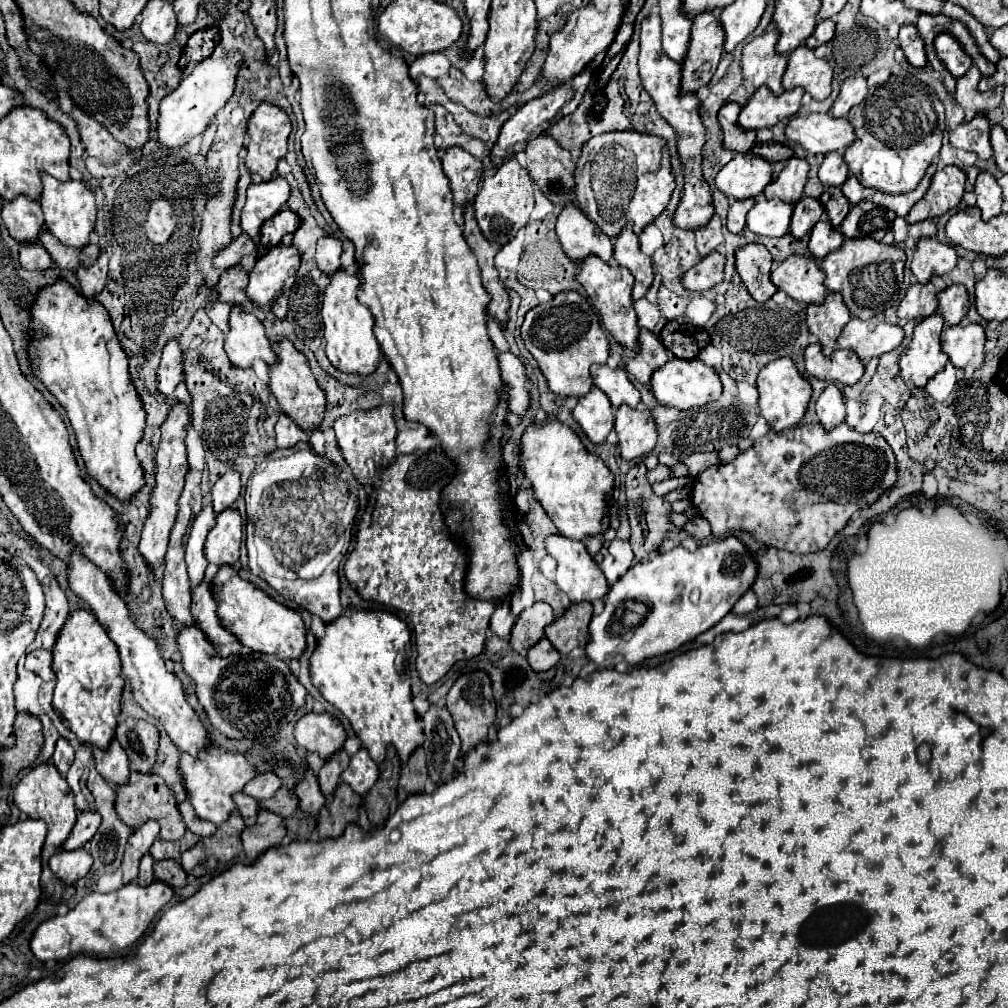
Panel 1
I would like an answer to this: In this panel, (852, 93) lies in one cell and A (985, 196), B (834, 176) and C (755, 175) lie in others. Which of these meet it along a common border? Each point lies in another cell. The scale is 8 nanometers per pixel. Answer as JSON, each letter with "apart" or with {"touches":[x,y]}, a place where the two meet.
{"A":"apart","B":"apart","C":"apart"}

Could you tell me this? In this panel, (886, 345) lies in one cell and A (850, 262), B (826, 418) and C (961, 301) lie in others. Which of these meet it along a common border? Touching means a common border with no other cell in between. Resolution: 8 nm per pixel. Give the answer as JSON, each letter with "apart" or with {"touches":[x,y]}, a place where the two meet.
{"A":{"touches":[866,318]},"B":"apart","C":"apart"}

